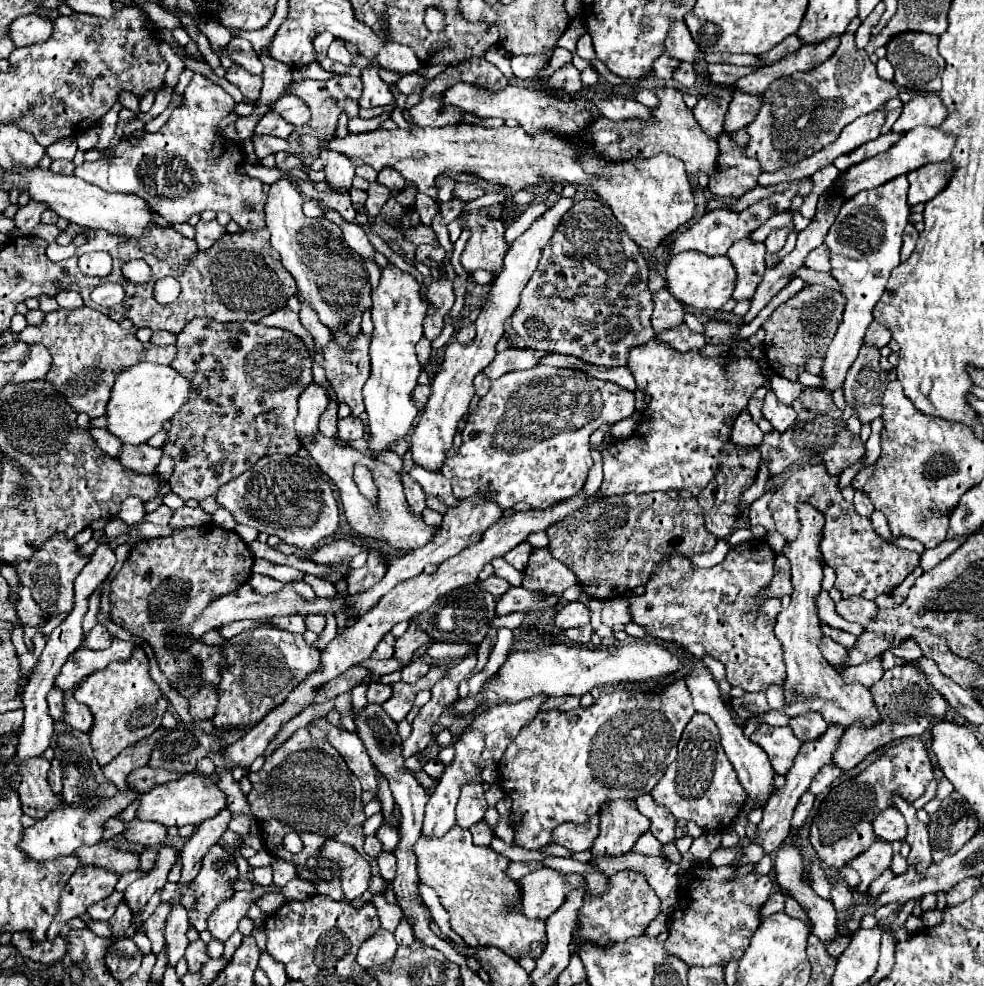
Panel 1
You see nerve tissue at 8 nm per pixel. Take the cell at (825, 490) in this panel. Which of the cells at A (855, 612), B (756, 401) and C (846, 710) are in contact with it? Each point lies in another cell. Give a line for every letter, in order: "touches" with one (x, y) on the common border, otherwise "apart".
A: touches (859, 596)
B: apart
C: touches (799, 525)

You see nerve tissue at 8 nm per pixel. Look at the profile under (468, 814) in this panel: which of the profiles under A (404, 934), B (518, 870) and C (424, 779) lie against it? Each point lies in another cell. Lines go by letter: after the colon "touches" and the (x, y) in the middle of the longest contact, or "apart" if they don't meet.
A: apart
B: apart
C: apart

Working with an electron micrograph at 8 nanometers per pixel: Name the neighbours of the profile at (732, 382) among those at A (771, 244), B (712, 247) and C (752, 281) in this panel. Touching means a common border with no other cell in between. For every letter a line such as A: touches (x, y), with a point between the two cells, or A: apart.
A: apart
B: apart
C: apart

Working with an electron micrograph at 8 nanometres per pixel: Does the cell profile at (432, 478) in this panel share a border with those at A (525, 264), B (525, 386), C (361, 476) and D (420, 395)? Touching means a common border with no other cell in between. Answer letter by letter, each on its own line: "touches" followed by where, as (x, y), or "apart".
A: touches (426, 468)
B: touches (450, 485)
C: apart
D: apart

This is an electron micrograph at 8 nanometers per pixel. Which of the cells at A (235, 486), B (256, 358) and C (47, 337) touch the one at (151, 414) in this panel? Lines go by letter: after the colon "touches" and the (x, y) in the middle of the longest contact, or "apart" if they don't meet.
A: apart
B: touches (188, 389)
C: touches (115, 379)

